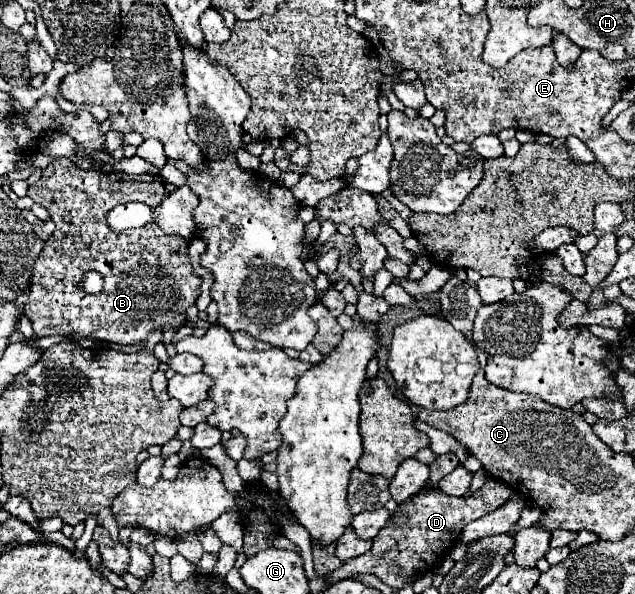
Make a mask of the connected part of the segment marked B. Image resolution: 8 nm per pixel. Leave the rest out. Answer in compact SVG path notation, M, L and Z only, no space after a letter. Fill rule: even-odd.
M56 158L46 166L40 180L28 188L28 196L34 202L42 204L56 224L54 234L44 242L44 250L36 258L30 294L24 306L24 316L32 322L36 336L66 334L118 344L142 344L154 330L178 330L186 324L186 310L196 302L202 286L202 278L192 272L192 264L188 258L190 242L178 236L166 236L166 232L162 232L154 222L116 234L104 220L106 212L112 206L132 200L144 202L150 208L158 208L158 204L166 198L166 188L160 180L160 176L150 174L130 176L124 172L80 170L76 164L72 164L72 160ZM86 270L96 270L104 276L104 288L100 294L86 294L80 286L80 278Z

